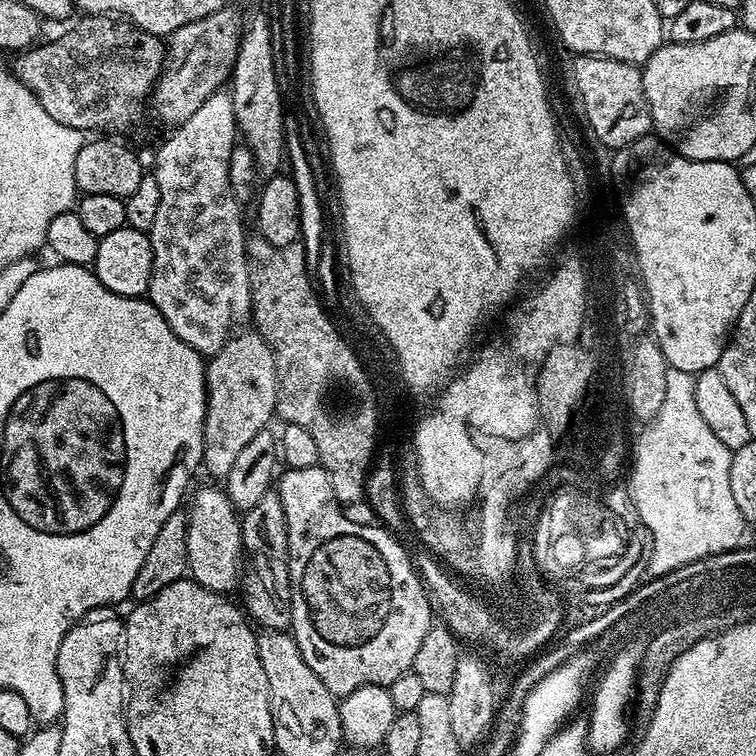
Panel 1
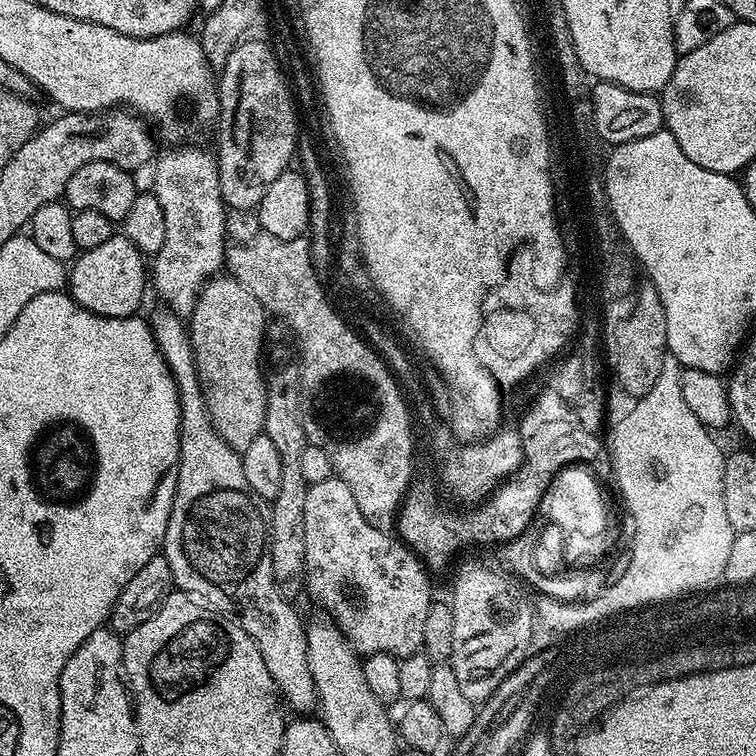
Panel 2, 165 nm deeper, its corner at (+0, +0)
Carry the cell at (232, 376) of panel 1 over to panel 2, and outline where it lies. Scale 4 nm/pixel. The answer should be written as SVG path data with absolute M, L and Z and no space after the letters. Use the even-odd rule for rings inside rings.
M218 274L204 284L196 299L195 308L188 318L189 336L195 354L195 366L198 370L199 386L211 424L219 436L236 451L243 451L254 438L263 433L265 422L265 373L262 365L264 354L264 330L267 313L250 290L227 274Z

